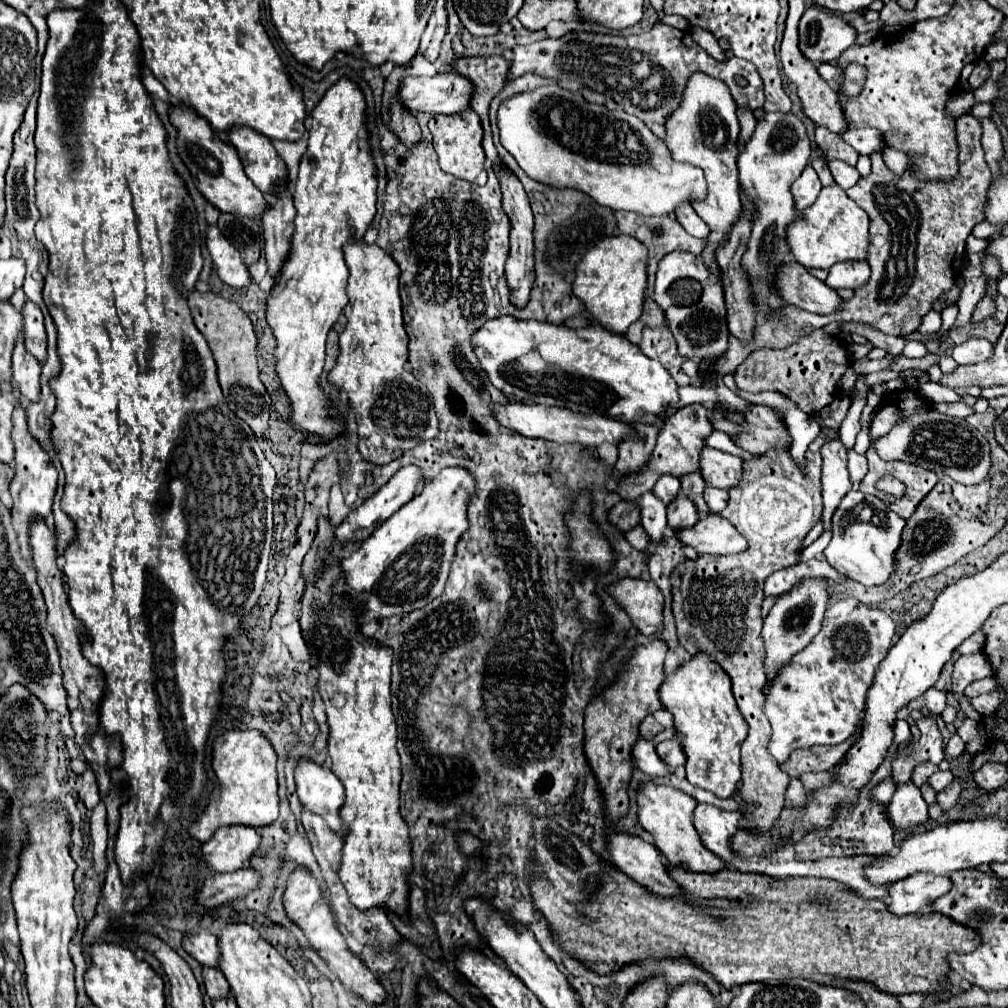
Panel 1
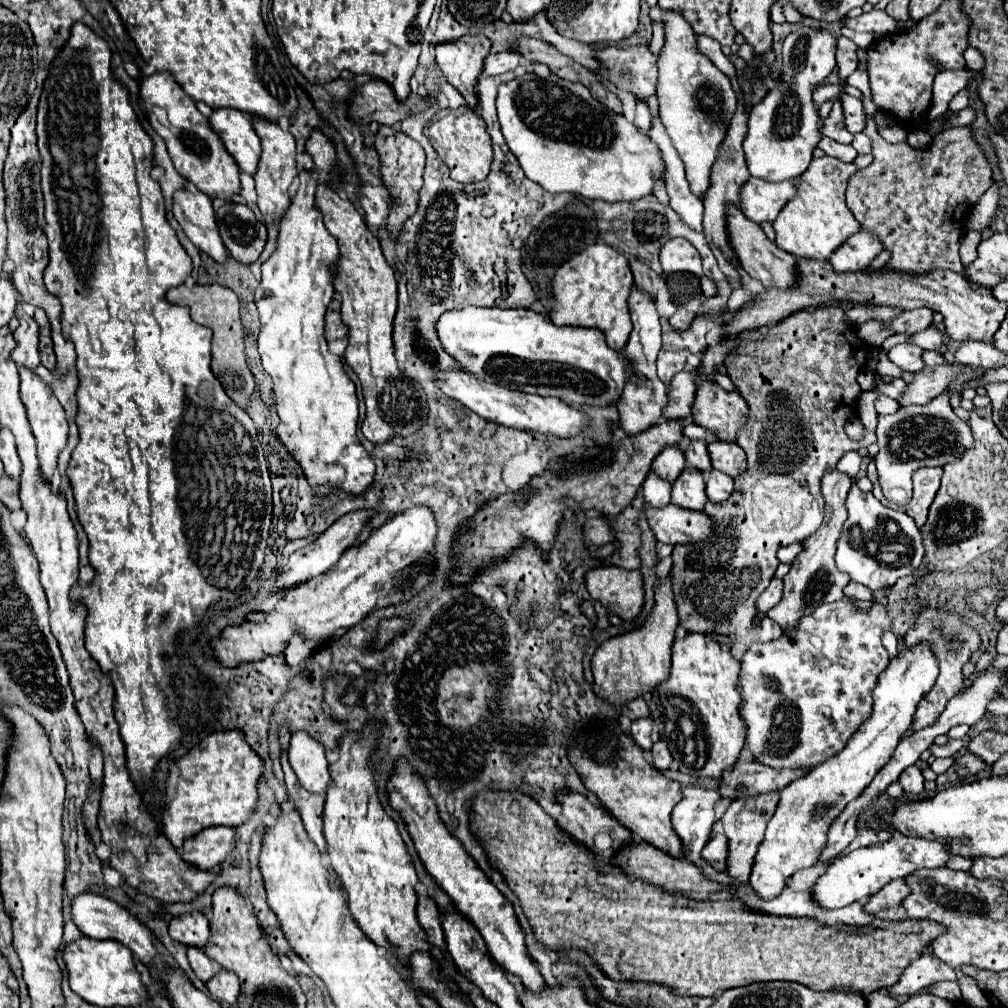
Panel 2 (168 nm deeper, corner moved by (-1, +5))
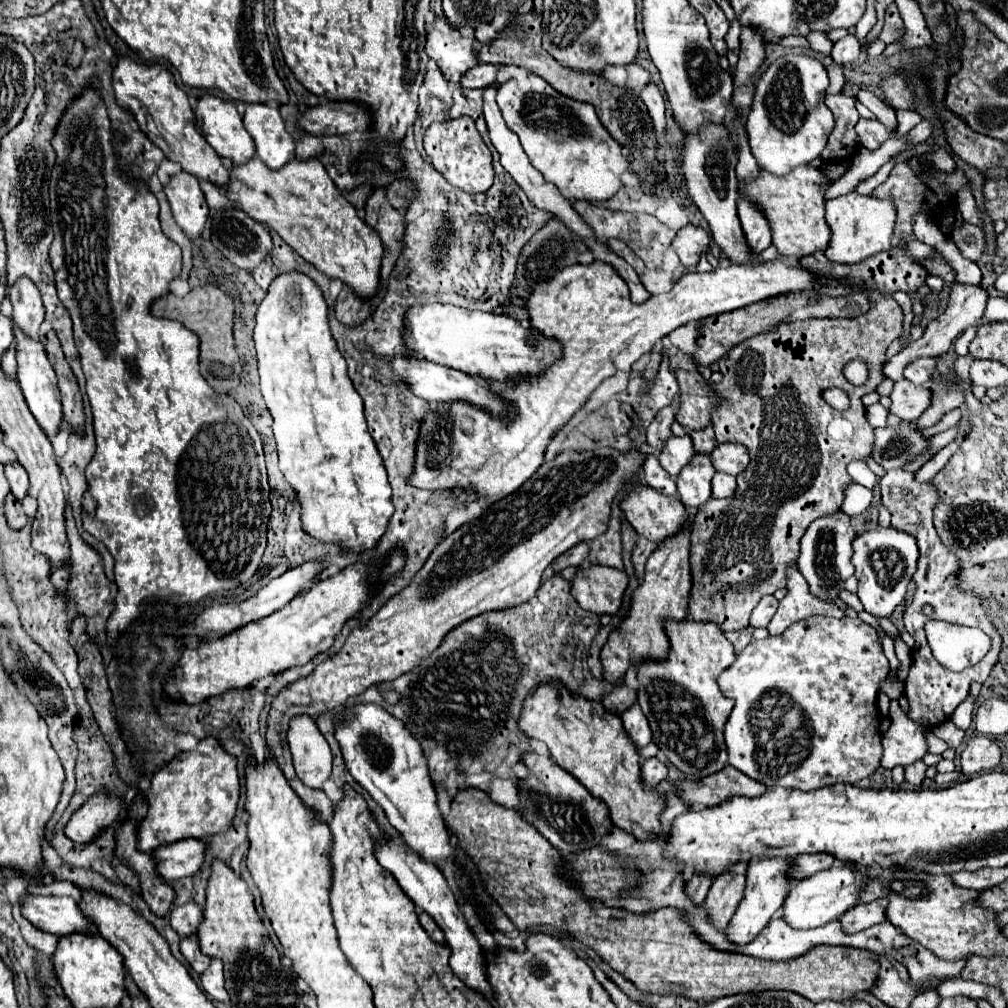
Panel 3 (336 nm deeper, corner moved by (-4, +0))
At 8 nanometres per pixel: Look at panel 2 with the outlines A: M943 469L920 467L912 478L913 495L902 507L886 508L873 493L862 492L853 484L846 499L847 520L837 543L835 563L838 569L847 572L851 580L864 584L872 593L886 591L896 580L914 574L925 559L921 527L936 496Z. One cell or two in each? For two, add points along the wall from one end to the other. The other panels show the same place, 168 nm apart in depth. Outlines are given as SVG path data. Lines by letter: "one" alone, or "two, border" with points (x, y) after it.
A: two, border (897, 507), (904, 511), (920, 527)

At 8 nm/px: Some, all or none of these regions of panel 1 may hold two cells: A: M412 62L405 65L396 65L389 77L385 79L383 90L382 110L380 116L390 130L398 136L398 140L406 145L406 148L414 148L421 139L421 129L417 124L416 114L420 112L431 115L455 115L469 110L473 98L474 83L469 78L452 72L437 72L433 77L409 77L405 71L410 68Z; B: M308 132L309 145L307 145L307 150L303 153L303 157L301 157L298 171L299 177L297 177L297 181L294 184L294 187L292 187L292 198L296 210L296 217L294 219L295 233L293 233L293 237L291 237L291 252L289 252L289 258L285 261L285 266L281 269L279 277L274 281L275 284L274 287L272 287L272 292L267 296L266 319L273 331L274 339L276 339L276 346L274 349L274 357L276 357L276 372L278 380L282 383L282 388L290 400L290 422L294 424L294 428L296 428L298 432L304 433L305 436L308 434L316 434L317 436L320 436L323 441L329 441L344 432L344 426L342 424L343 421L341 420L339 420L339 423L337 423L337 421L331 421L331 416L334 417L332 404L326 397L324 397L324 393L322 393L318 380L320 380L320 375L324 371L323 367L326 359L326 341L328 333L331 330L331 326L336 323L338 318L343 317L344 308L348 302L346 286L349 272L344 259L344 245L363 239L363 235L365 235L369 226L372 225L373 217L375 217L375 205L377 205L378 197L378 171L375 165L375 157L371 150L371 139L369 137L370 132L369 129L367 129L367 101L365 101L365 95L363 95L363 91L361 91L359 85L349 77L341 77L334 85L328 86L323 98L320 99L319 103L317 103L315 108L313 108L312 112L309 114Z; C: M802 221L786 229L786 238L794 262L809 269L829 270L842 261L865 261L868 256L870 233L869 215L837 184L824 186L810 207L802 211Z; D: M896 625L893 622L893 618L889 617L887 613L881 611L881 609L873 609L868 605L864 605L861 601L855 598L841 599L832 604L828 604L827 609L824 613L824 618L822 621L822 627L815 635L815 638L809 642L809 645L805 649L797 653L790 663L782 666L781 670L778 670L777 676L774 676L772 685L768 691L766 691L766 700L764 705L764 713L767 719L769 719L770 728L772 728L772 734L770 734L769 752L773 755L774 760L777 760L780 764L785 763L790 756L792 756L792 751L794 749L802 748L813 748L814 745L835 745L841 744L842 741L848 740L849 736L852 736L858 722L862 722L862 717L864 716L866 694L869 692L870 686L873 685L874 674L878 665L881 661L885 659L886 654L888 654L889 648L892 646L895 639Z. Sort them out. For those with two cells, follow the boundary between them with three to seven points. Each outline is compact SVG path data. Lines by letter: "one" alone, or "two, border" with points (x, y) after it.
A: two, border (406, 76), (401, 80), (397, 95), (402, 105), (408, 111), (415, 114)
B: one
C: one
D: one

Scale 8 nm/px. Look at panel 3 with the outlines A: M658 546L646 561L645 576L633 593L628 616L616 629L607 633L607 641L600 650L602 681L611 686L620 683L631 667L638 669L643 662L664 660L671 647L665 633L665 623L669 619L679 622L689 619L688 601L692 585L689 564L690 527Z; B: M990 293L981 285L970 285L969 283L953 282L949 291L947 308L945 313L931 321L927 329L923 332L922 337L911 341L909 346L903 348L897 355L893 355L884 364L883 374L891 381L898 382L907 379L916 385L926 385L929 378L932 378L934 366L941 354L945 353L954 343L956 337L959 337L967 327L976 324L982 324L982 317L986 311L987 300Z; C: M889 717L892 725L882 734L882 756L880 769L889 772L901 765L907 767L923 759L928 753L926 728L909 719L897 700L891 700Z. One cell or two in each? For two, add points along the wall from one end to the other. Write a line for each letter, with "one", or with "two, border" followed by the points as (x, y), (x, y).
A: one
B: two, border (938, 357), (920, 356), (909, 362), (903, 368), (904, 378)
C: one

